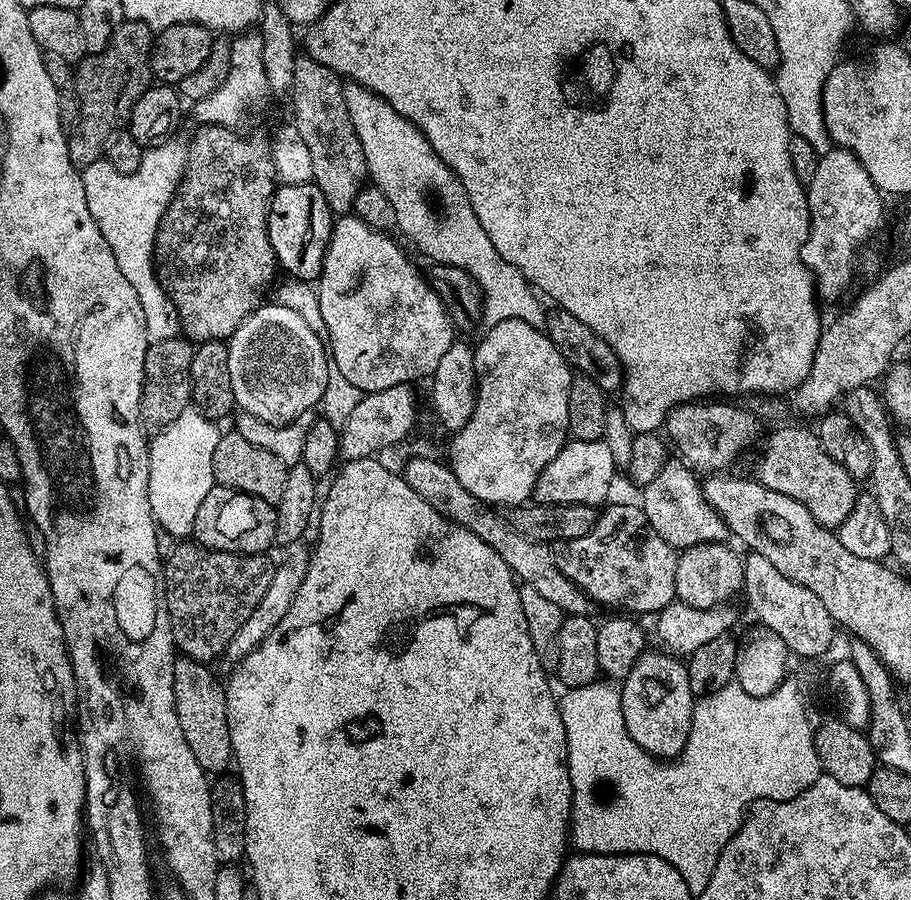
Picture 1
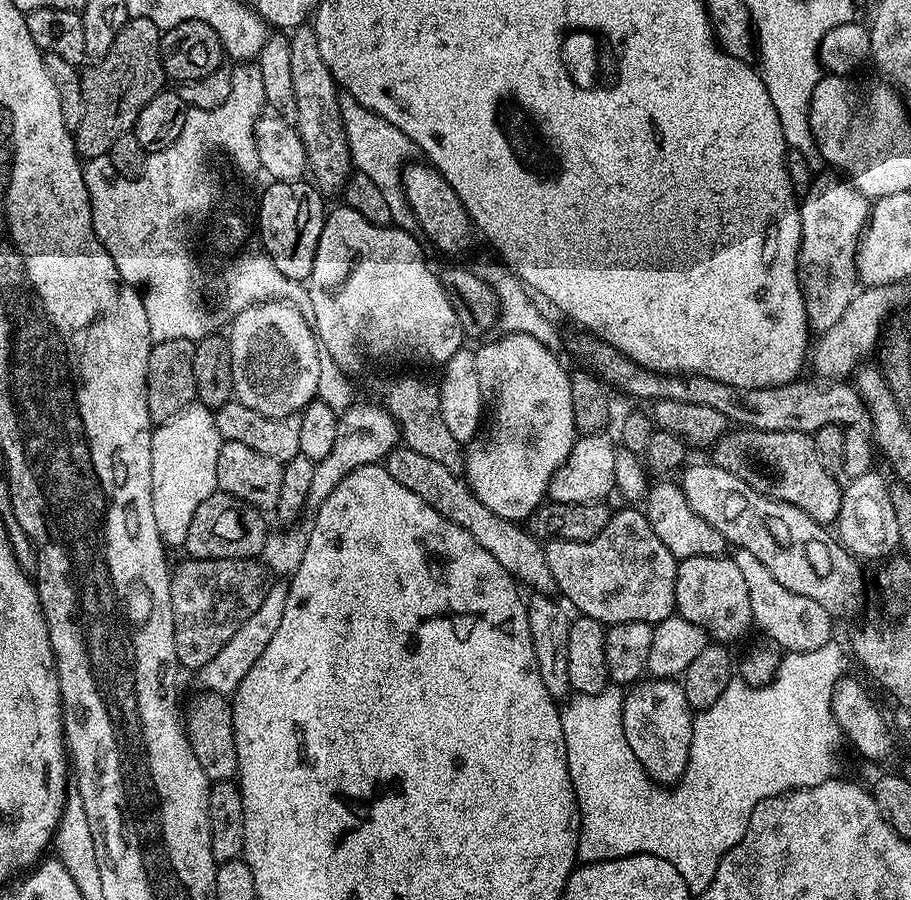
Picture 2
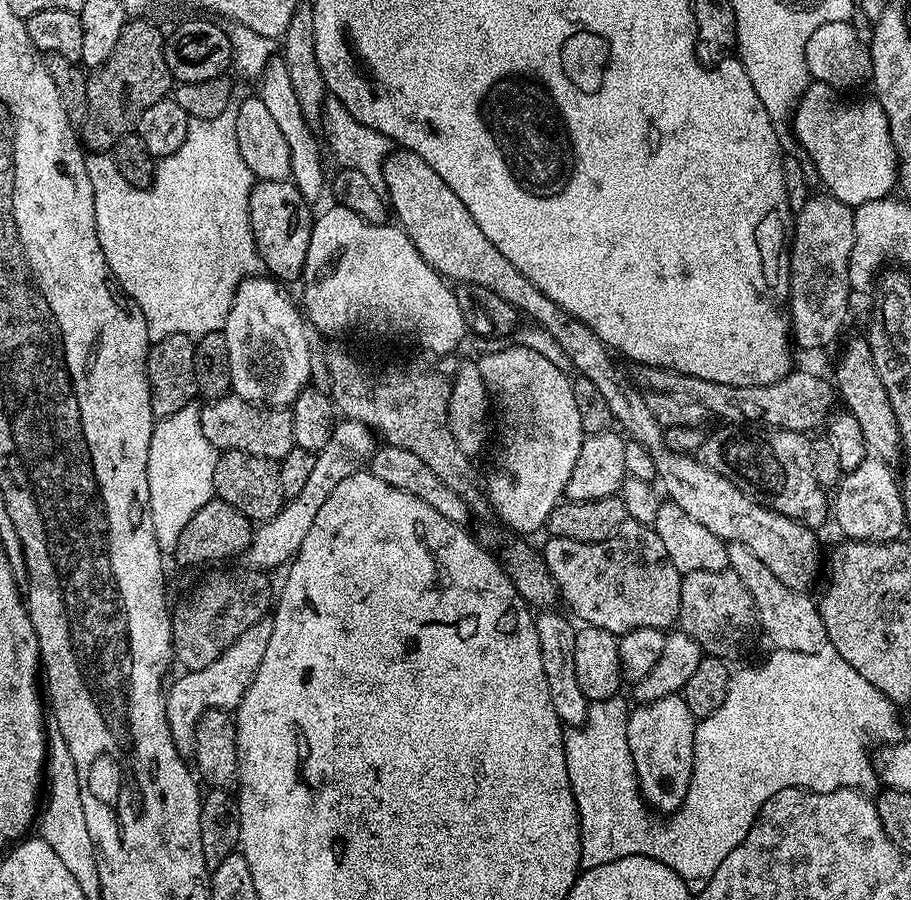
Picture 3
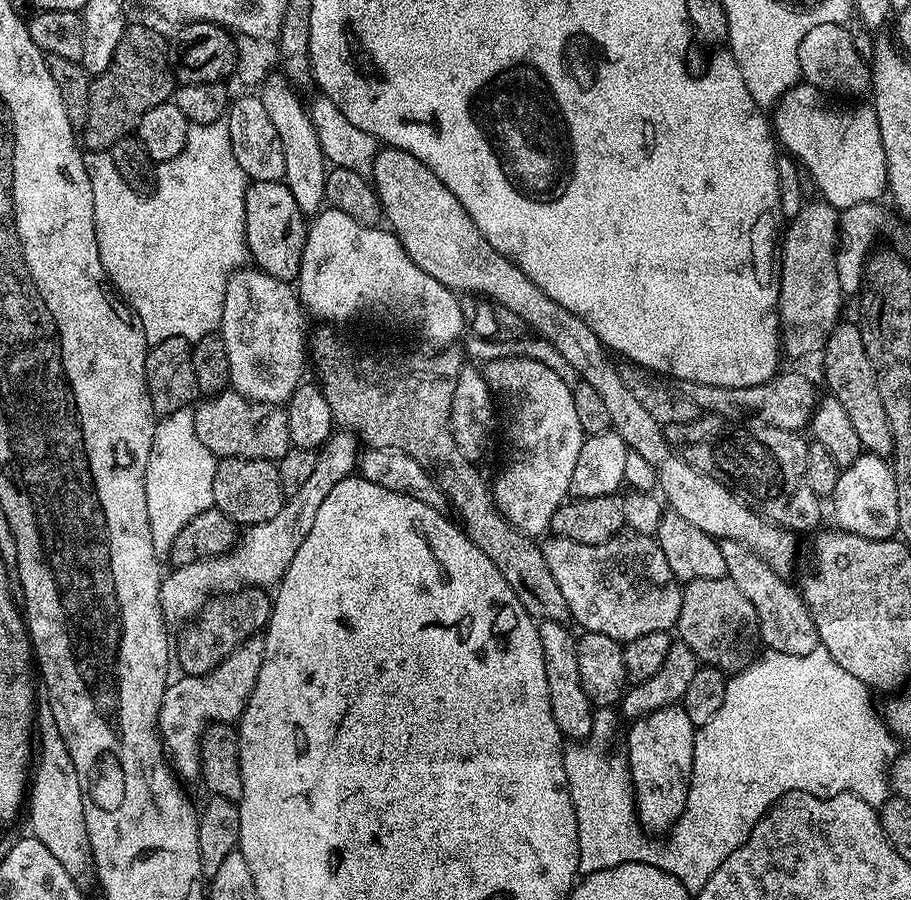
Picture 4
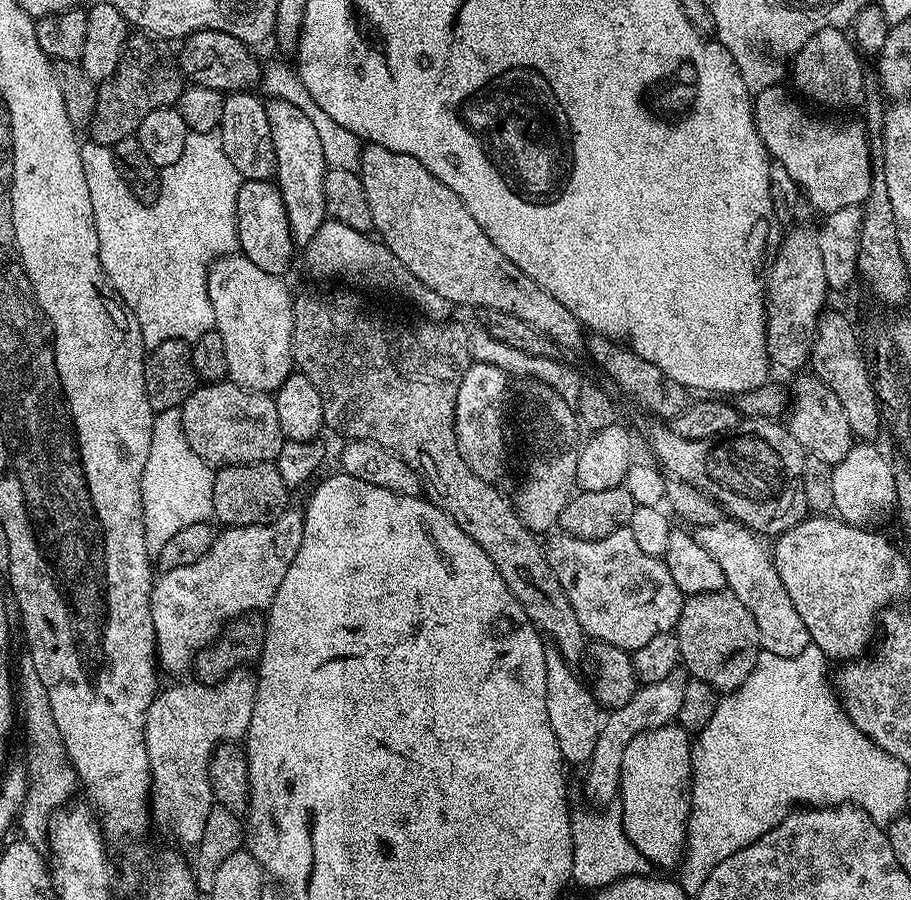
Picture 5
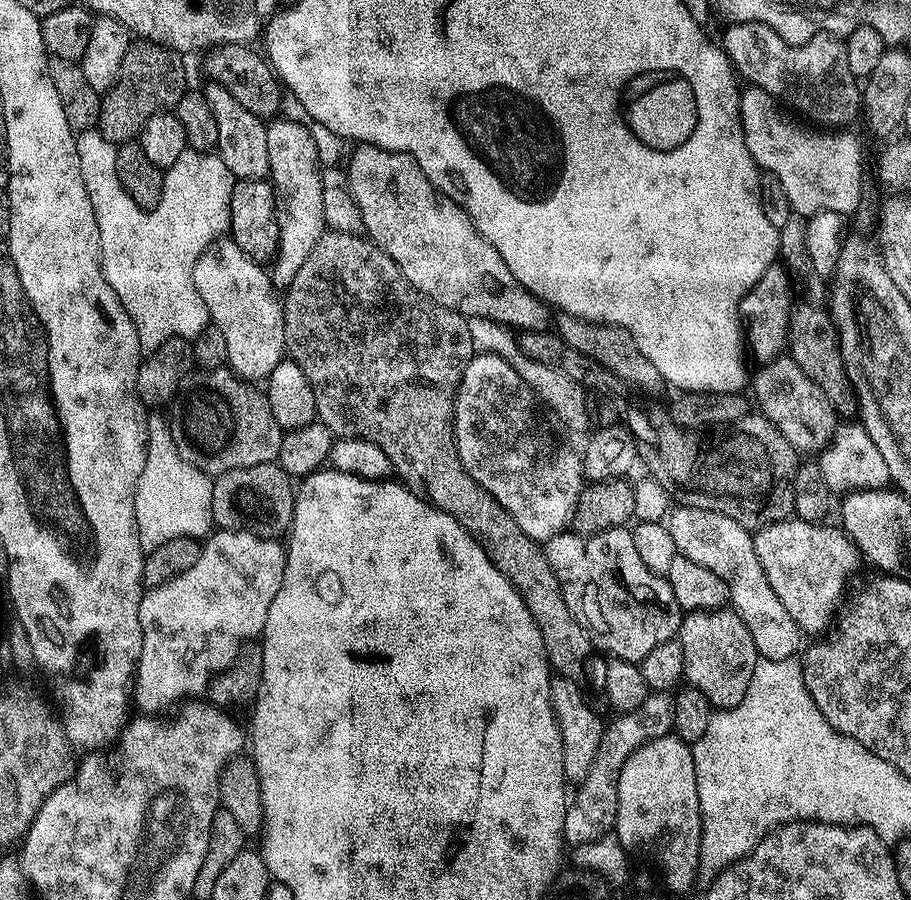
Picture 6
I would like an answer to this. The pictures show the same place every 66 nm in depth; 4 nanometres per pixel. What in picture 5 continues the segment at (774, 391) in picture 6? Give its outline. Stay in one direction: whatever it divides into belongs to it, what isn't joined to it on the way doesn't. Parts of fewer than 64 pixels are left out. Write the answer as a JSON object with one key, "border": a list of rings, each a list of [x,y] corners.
{"border":[[[815,374],[807,375],[797,378],[792,392],[790,388],[790,411],[786,416],[786,427],[812,460],[835,466],[852,449],[854,437],[850,422],[846,422],[842,402],[838,402],[834,390],[830,390],[830,386],[823,384]]]}

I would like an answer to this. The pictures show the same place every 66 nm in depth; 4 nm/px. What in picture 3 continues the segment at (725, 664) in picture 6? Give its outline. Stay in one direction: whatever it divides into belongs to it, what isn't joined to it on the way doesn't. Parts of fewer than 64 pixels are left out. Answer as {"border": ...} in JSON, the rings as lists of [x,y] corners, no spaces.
{"border":[[[731,568],[722,570],[694,570],[683,573],[680,582],[679,631],[684,632],[700,647],[704,656],[729,658],[740,648],[748,636],[752,624],[757,623],[756,608],[752,596],[746,590],[742,578]]]}

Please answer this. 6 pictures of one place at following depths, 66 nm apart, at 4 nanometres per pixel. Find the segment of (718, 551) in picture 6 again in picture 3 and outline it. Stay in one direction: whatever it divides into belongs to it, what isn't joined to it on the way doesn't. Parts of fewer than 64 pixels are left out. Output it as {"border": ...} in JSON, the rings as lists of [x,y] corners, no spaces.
{"border":[[[728,544],[728,567],[738,574],[738,578],[742,578],[746,590],[752,596],[752,605],[756,608],[759,627],[764,627],[765,634],[773,640],[776,648],[795,652],[813,652],[826,643],[824,623],[820,617],[817,601],[813,597],[811,600],[803,591],[786,586],[781,580],[774,578],[774,574],[770,574],[770,570],[764,565],[762,558],[758,558],[750,549],[741,544]]]}

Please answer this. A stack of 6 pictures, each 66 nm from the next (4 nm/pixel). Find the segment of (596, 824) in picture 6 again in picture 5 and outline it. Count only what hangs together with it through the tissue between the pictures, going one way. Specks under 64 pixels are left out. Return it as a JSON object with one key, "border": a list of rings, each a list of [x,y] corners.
{"border":[[[675,670],[666,674],[662,682],[640,684],[634,698],[626,702],[626,706],[611,709],[603,717],[598,734],[598,743],[594,746],[594,754],[588,760],[584,776],[584,792],[592,800],[608,800],[617,795],[620,787],[620,771],[622,770],[622,754],[626,746],[638,734],[648,732],[651,728],[661,728],[664,724],[676,720],[678,710],[682,710],[682,690],[686,690],[689,677],[683,671]]]}

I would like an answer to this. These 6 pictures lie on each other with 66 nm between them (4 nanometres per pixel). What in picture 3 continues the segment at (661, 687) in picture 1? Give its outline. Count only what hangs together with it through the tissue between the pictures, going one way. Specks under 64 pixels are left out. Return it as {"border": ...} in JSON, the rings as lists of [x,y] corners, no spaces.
{"border":[[[667,696],[648,704],[637,703],[628,713],[626,738],[640,780],[640,794],[645,805],[660,814],[674,813],[682,806],[694,766],[694,738],[691,734],[680,736],[676,729],[676,704],[678,708],[676,696]]]}

